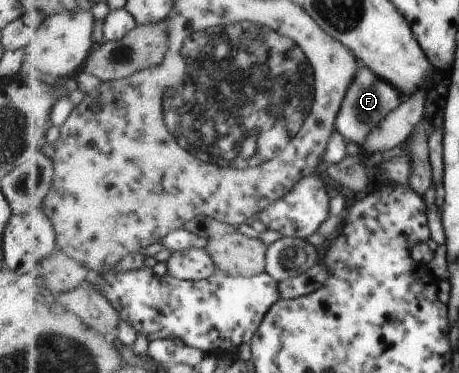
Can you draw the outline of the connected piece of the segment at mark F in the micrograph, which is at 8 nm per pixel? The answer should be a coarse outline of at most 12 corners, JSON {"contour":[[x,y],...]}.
{"contour":[[361,65],[336,129],[362,148],[405,99]]}

